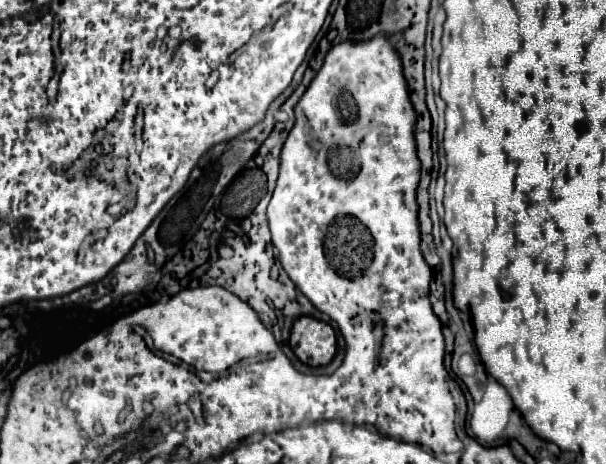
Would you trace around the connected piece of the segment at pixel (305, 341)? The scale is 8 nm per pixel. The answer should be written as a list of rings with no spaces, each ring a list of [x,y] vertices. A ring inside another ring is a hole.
[[[302,316],[292,328],[290,346],[300,362],[312,368],[326,366],[336,356],[336,332],[326,322]]]

